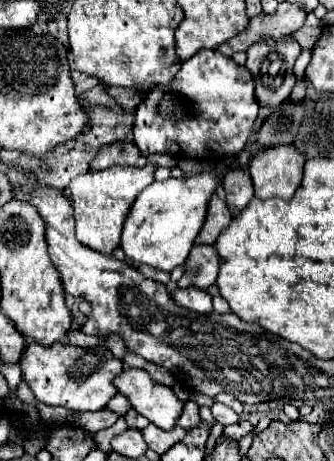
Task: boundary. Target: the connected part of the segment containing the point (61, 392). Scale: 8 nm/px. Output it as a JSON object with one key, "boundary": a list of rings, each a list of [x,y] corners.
{"boundary":[[[56,342],[50,348],[42,348],[42,344],[28,344],[20,356],[20,370],[22,380],[30,386],[36,400],[48,406],[64,406],[72,412],[86,412],[102,410],[118,392],[112,380],[122,372],[122,362],[106,346],[80,348]]]}

